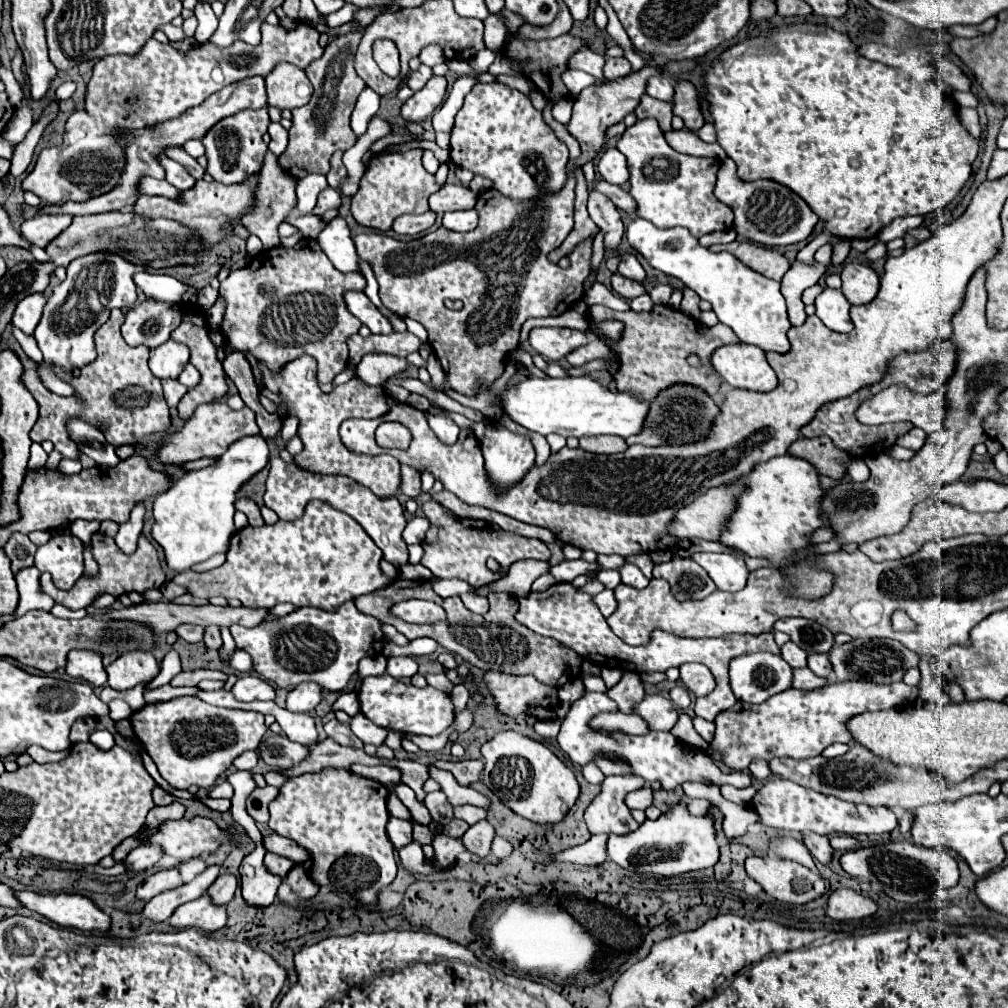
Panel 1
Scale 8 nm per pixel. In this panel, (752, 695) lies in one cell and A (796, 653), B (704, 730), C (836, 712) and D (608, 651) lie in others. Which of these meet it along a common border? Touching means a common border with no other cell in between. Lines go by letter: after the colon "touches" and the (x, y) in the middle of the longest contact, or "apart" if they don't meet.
A: touches (786, 661)
B: apart
C: touches (763, 701)
D: touches (742, 655)

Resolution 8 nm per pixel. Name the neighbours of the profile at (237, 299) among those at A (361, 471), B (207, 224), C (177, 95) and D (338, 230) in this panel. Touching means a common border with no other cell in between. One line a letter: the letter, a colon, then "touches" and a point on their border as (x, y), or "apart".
A: touches (292, 361)
B: apart
C: apart
D: touches (331, 260)

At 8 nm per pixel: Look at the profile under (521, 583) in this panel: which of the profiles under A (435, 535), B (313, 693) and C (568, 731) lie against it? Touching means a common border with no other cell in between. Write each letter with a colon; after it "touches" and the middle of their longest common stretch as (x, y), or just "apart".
A: touches (509, 568)
B: apart
C: apart

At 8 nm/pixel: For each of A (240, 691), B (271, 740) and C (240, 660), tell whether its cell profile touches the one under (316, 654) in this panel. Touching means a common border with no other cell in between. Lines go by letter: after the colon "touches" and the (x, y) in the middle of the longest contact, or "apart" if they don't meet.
A: touches (263, 678)
B: apart
C: touches (249, 655)

